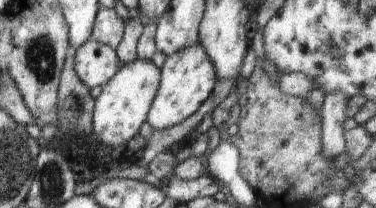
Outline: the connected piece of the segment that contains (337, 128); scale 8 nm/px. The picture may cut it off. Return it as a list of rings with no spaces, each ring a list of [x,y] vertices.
[[[343,93],[325,95],[320,112],[321,154],[331,159],[345,153],[345,138],[343,137],[343,123],[346,120],[345,108],[350,97]]]

